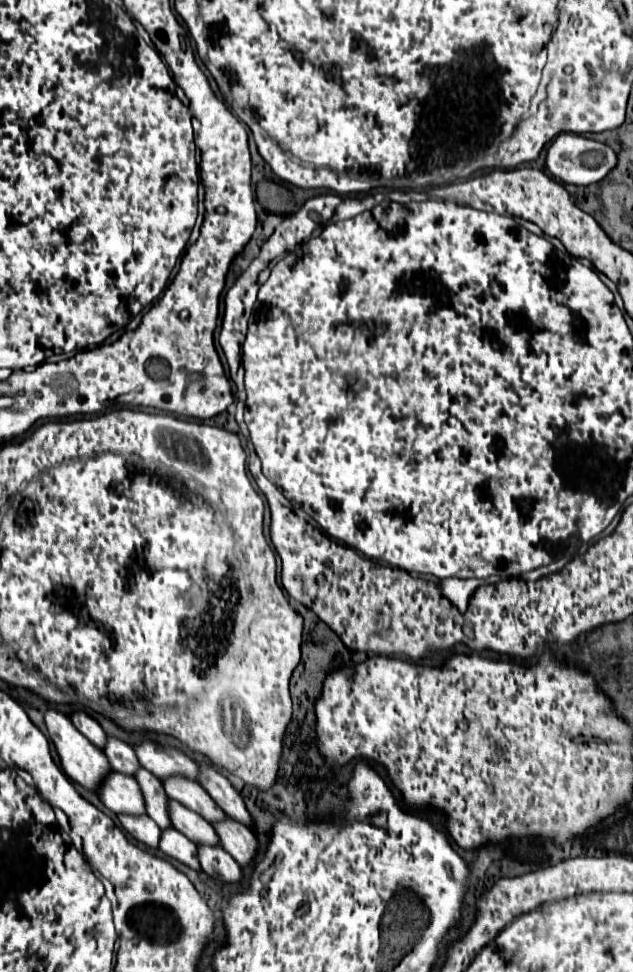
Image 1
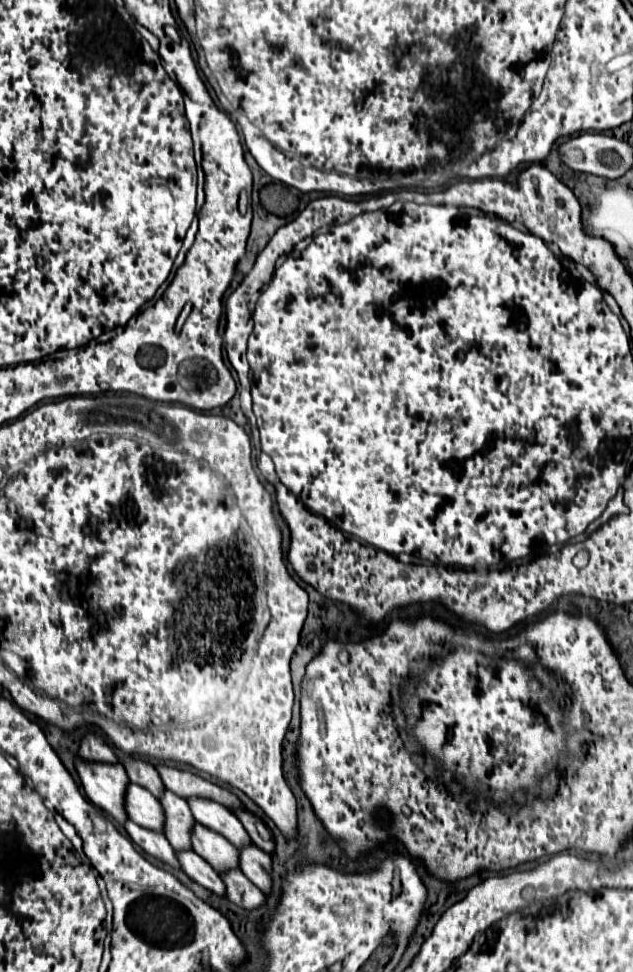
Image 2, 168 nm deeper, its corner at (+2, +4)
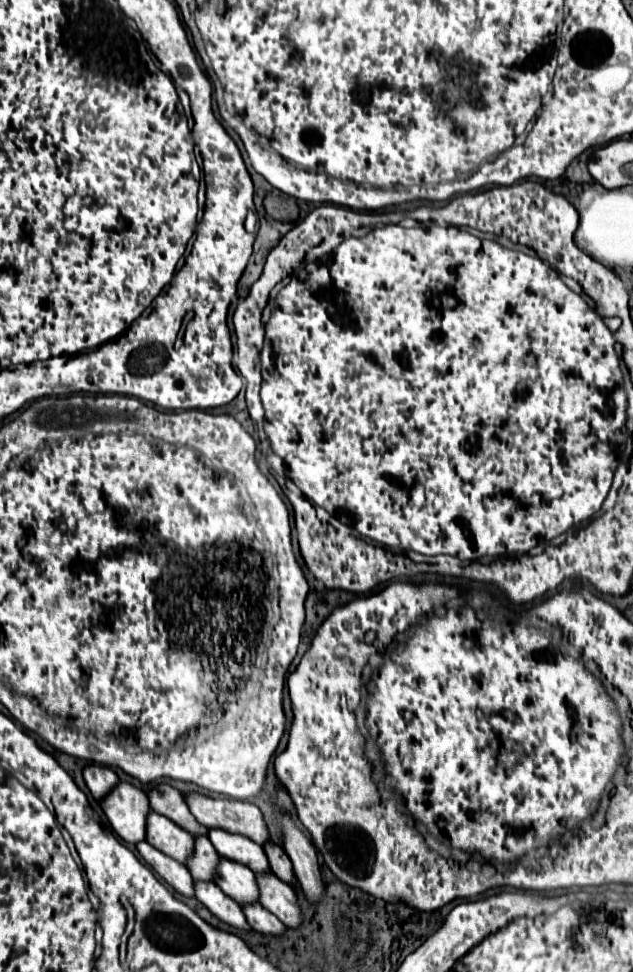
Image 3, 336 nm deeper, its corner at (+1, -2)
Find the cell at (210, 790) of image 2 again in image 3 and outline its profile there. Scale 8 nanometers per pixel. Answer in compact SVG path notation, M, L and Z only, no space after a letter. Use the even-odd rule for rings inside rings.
M184 793L190 813L204 827L218 827L230 833L250 837L254 843L264 845L270 841L268 827L256 805L236 799L212 799L202 793Z

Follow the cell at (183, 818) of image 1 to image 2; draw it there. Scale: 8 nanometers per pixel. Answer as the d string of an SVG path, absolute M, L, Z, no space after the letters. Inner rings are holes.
M195 823L193 827L193 851L201 853L205 861L217 869L217 873L225 873L225 869L235 869L237 865L237 847L225 841L219 833Z

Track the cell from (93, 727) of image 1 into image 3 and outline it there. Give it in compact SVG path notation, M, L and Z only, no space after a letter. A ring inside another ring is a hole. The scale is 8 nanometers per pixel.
M94 763L84 767L84 781L94 799L100 799L106 795L106 791L110 791L110 787L114 787L114 783L118 783L118 775L110 767Z

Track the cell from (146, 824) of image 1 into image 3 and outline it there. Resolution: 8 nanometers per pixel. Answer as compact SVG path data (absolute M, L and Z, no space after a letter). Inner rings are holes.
M140 841L136 843L138 853L144 857L144 861L166 881L170 883L178 893L186 895L186 897L194 897L194 889L192 889L192 875L190 871L178 863L176 859L164 855L162 851L158 851L156 847L152 847L148 841Z

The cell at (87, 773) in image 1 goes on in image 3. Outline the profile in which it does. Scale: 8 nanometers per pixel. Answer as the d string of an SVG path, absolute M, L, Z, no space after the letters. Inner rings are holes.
M120 781L110 793L100 799L100 807L108 817L112 829L126 843L138 843L146 837L146 811L150 811L146 793L128 783Z

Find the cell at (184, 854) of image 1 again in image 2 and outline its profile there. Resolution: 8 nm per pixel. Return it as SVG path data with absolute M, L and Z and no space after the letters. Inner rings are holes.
M179 851L177 859L181 863L181 869L187 873L191 881L213 891L215 895L225 897L225 883L221 883L219 873L205 859L201 859L195 851Z

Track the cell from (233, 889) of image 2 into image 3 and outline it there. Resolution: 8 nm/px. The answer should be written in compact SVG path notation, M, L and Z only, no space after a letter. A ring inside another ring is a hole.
M248 903L242 907L246 919L248 919L248 925L260 933L272 933L272 935L278 935L278 931L286 929L284 923L280 923L276 919L276 915L272 915L270 911L266 911L260 903Z

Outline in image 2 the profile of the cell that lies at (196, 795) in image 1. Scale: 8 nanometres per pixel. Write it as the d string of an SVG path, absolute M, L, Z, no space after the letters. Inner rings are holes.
M187 799L187 801L195 819L201 821L201 825L209 825L209 829L213 829L215 833L221 833L235 847L249 845L251 841L249 833L229 809L209 799Z

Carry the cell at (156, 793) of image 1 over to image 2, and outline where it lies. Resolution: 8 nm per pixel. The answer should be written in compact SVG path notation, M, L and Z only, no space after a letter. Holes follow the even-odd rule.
M171 791L163 793L161 805L165 807L165 837L169 839L171 847L177 849L191 849L189 845L189 825L193 825L195 817L189 809L189 803L177 797Z

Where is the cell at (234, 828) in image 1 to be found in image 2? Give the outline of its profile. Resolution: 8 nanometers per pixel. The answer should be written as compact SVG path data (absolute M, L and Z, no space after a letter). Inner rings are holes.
M257 845L243 847L243 849L239 849L239 853L241 853L239 863L241 863L241 871L245 873L245 877L249 877L249 881L253 881L253 885L257 885L265 895L269 895L271 885L273 885L271 857L265 851L261 851Z

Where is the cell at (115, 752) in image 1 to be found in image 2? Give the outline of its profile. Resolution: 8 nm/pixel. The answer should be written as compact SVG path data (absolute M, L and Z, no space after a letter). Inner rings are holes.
M131 759L123 765L133 783L149 789L155 797L161 797L161 789L165 789L165 785L161 781L161 775L157 773L157 769L151 763L145 763L141 759Z

